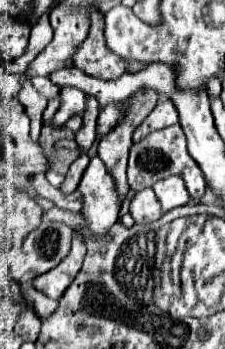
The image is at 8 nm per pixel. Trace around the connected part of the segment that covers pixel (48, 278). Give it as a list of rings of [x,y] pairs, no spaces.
[[[73,230],[73,240],[71,240],[71,250],[69,254],[65,256],[65,260],[61,260],[61,264],[41,276],[37,276],[33,280],[33,286],[37,290],[41,290],[43,294],[47,294],[49,298],[53,300],[59,300],[59,296],[67,290],[67,286],[75,280],[77,272],[81,270],[81,264],[83,264],[83,258],[85,258],[85,242],[83,242],[83,236],[81,232]]]

